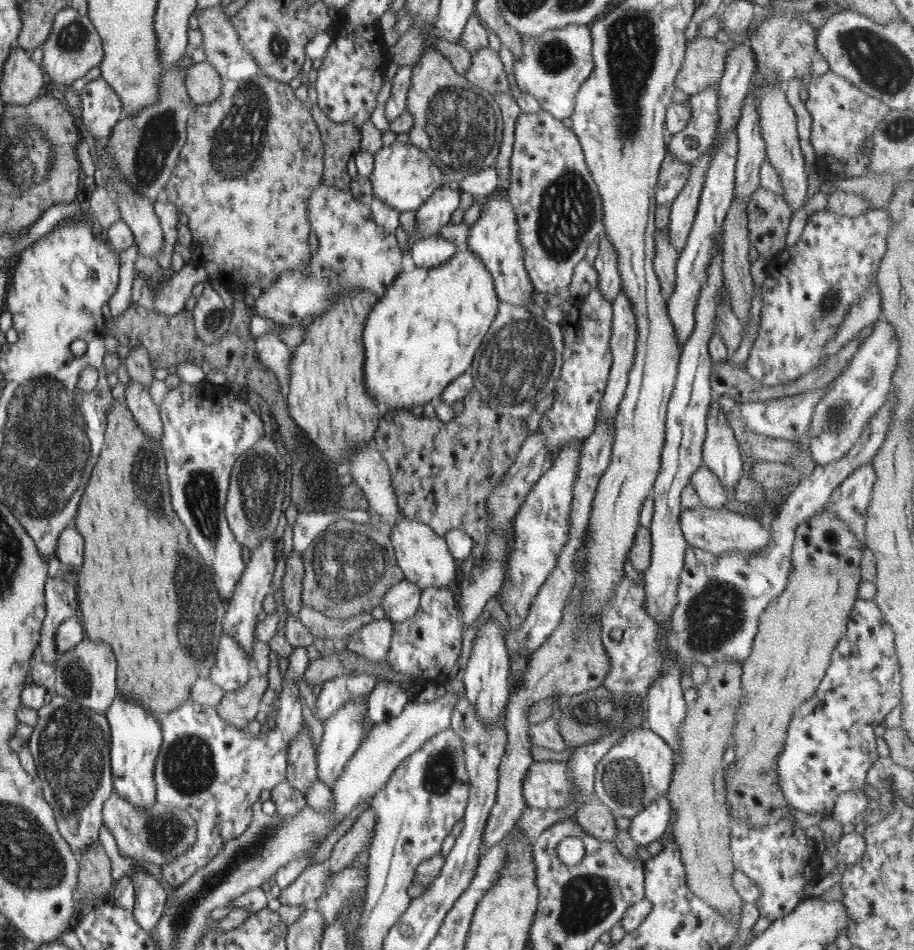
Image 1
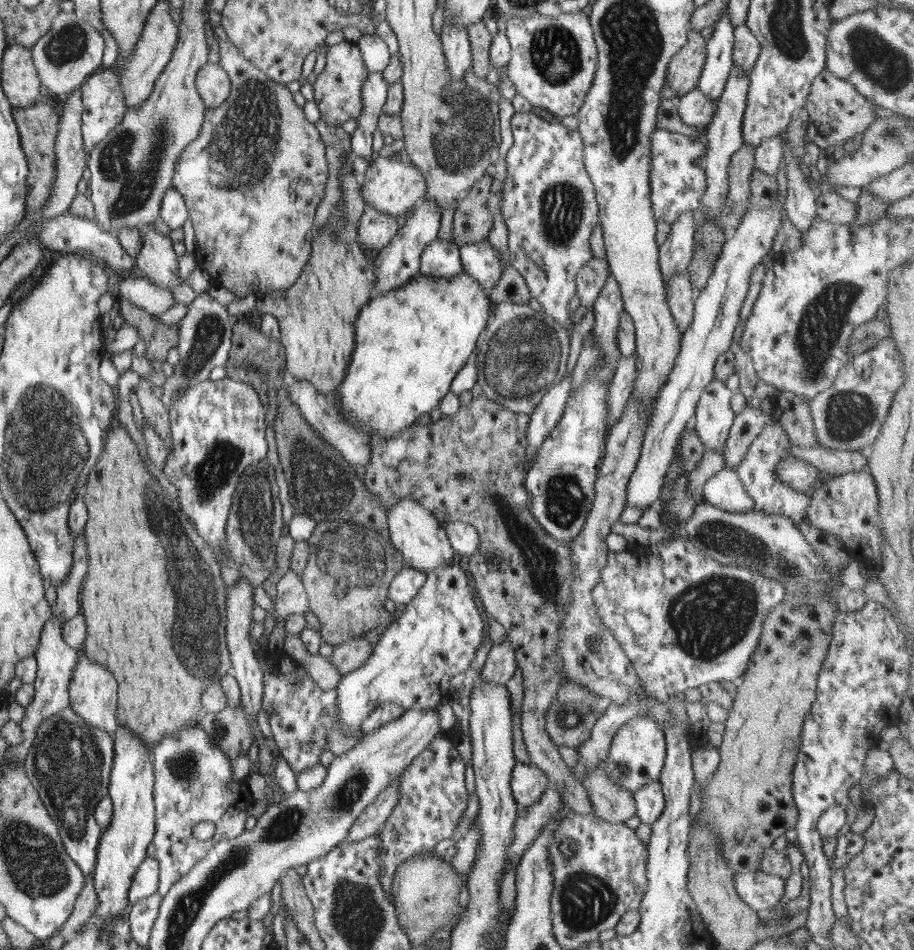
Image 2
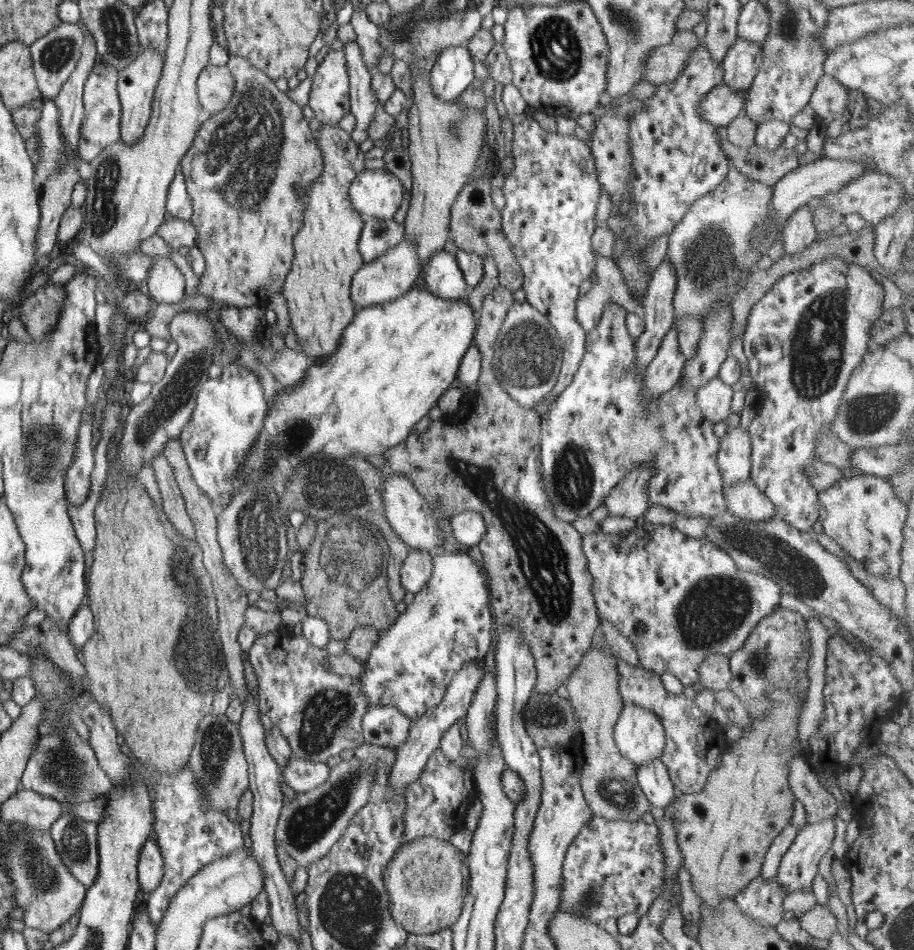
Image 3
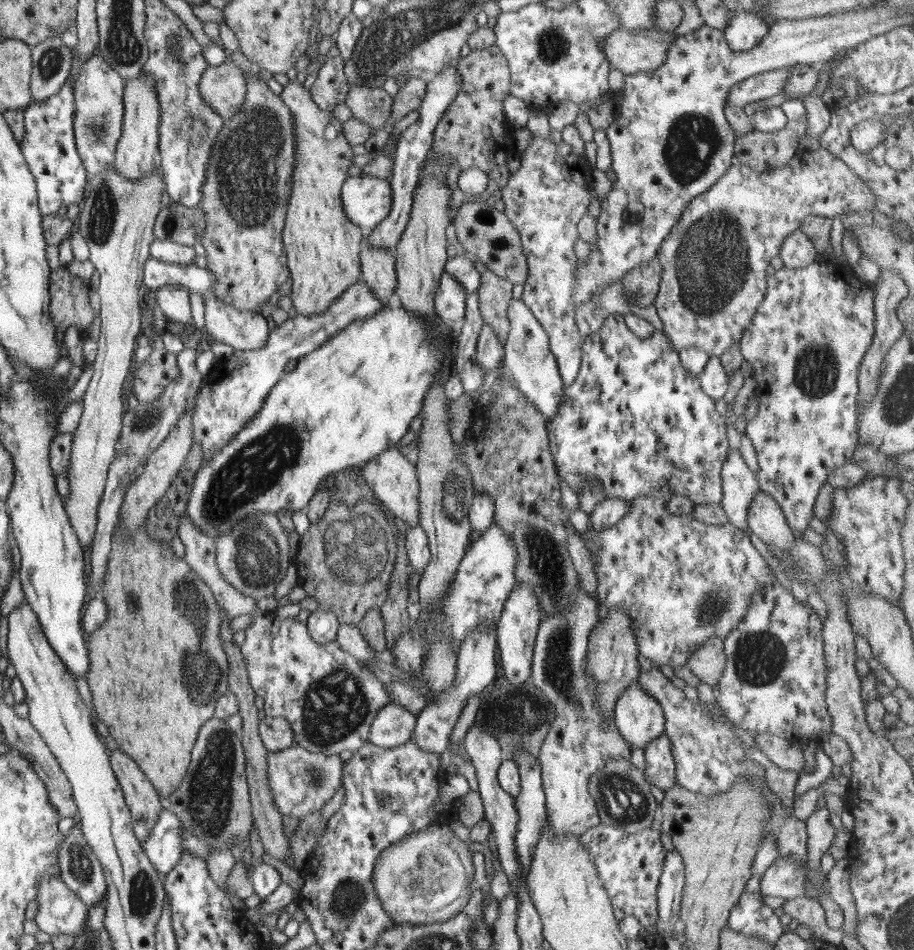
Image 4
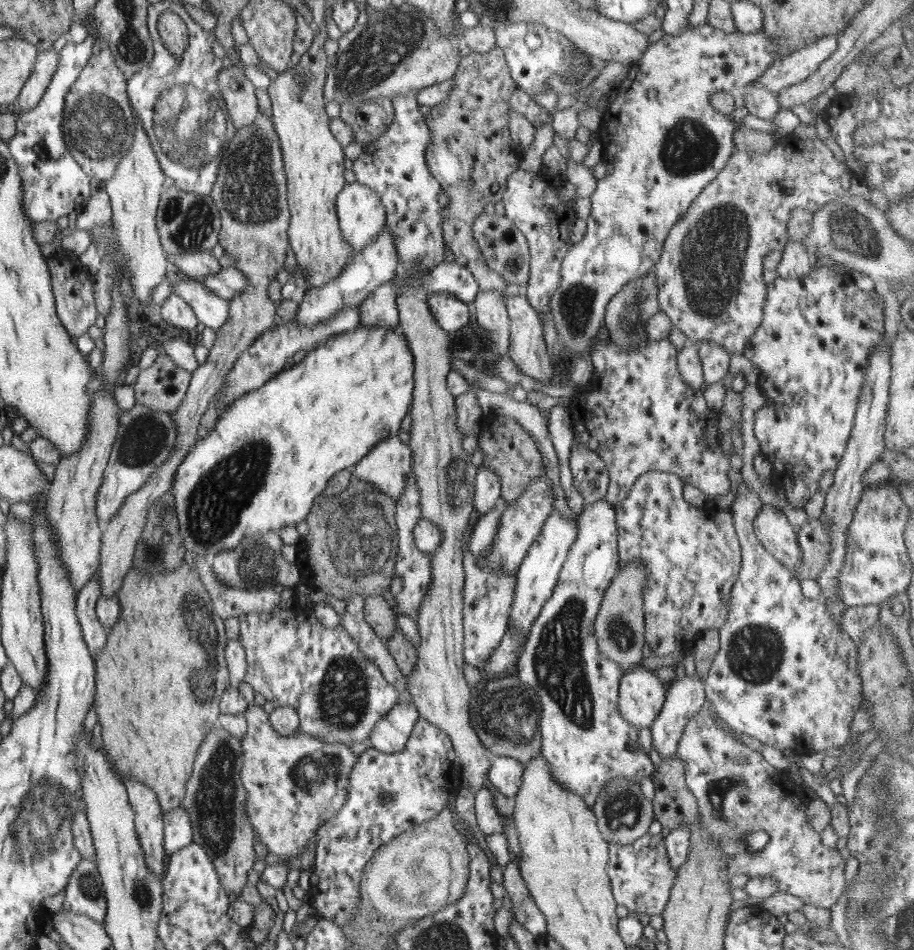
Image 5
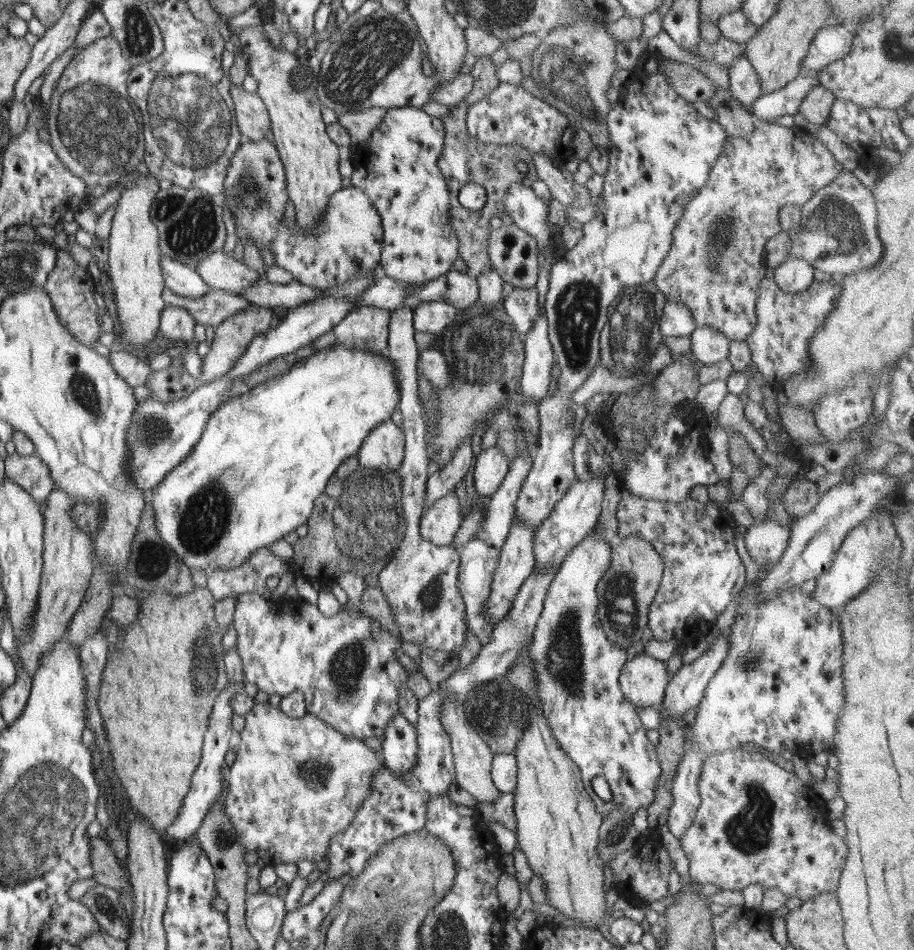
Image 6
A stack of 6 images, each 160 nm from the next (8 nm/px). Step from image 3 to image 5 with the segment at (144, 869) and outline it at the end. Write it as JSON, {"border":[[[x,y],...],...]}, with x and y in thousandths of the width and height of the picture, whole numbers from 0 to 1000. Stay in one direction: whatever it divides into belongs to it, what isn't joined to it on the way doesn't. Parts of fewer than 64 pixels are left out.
{"border":[[[194,849],[179,857],[178,867],[177,891],[179,891],[182,903],[211,887],[210,865],[208,865],[208,859],[201,855],[201,851]]]}

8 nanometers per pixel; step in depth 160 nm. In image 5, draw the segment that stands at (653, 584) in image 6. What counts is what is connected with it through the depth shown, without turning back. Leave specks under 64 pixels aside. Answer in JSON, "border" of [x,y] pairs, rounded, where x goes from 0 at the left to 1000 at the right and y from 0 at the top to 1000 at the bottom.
{"border":[[[700,591],[685,593],[671,612],[663,618],[656,637],[656,644],[650,656],[650,669],[656,686],[678,700],[682,709],[693,703],[705,702],[702,682],[706,676],[706,653],[704,617],[708,612],[708,600]]]}

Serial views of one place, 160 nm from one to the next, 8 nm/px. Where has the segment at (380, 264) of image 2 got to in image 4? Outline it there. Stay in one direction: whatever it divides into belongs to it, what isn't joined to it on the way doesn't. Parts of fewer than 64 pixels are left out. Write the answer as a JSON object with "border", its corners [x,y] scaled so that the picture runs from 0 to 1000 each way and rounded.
{"border":[[[396,293],[389,299],[382,301],[352,331],[350,332],[325,332],[316,335],[307,342],[302,343],[295,349],[293,360],[284,368],[257,369],[248,379],[240,379],[233,392],[230,393],[218,408],[214,419],[214,427],[211,440],[211,469],[217,466],[222,472],[219,492],[228,488],[229,482],[243,468],[247,467],[275,440],[278,440],[284,429],[289,427],[289,421],[295,414],[295,409],[304,403],[304,400],[312,394],[311,388],[317,379],[328,380],[339,371],[352,365],[365,352],[379,346],[389,335],[407,333],[416,324],[420,323],[419,318],[406,306],[406,303]]]}

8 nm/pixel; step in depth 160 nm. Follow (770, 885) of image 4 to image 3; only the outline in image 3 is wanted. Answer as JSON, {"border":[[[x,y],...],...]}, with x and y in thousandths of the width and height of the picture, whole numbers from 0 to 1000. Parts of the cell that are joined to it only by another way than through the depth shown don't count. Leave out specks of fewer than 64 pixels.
{"border":[[[915,857],[893,867],[883,867],[871,880],[862,897],[856,901],[849,927],[861,941],[888,934],[895,920],[895,908],[910,892]]]}

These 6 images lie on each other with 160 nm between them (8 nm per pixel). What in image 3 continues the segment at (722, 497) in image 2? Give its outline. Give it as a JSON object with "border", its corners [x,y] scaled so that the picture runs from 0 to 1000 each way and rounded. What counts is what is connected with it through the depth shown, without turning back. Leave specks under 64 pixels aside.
{"border":[[[819,504],[801,512],[791,512],[795,539],[807,545],[829,549],[850,541],[845,527]]]}

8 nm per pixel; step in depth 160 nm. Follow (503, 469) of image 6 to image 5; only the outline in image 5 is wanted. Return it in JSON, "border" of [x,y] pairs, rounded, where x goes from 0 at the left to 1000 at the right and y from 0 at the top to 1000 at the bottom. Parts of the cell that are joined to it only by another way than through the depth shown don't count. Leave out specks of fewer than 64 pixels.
{"border":[[[526,493],[522,495],[519,505],[518,534],[528,542],[538,537],[548,523],[548,509],[540,495]]]}

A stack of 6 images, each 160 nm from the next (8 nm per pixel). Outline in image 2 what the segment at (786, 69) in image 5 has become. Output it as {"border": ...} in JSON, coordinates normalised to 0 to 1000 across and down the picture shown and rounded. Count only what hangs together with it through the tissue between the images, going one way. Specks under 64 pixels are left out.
{"border":[[[764,93],[745,100],[741,107],[744,124],[751,133],[766,134],[767,131],[777,131],[784,117],[780,103]]]}

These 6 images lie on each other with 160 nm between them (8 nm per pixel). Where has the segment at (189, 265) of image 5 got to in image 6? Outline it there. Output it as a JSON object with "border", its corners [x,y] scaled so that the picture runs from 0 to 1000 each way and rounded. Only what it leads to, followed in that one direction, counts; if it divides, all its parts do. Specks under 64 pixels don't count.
{"border":[[[233,263],[232,267],[217,276],[212,282],[230,303],[246,305],[256,311],[279,301],[286,292],[290,293],[272,283],[265,274],[244,263]]]}

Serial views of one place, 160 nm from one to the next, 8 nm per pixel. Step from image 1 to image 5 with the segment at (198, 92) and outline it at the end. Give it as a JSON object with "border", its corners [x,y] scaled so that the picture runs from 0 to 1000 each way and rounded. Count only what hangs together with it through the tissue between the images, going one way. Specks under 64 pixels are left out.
{"border":[[[245,71],[237,87],[248,112],[251,128],[258,136],[274,133],[283,119],[282,105],[278,88],[267,79],[267,71]]]}

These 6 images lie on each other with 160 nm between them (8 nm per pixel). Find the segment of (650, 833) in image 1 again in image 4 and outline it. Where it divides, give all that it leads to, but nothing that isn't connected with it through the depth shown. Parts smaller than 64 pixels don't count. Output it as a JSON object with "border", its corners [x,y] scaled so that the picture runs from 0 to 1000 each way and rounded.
{"border":[[[726,771],[711,780],[706,787],[706,820],[725,834],[740,825],[739,800],[733,776]]]}

